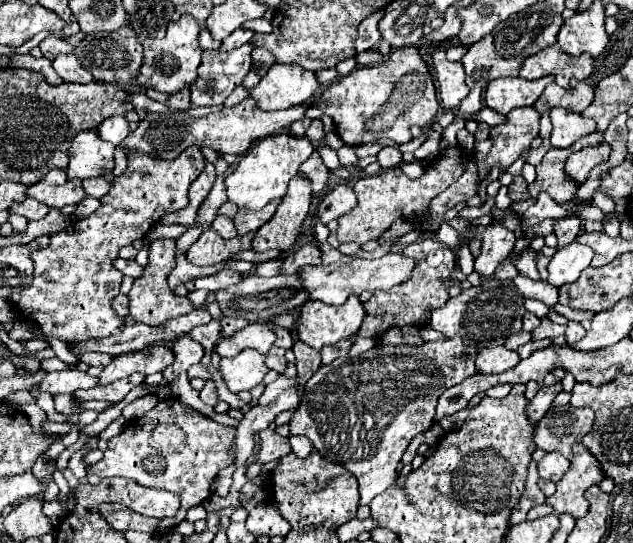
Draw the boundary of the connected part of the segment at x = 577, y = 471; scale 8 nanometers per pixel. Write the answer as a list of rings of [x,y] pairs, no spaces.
[[[574,445],[574,457],[570,461],[570,469],[556,483],[556,493],[546,497],[546,503],[554,509],[556,515],[568,513],[574,519],[582,519],[588,513],[588,501],[584,491],[590,485],[596,485],[604,479],[600,473],[600,463],[584,449],[584,445]]]

